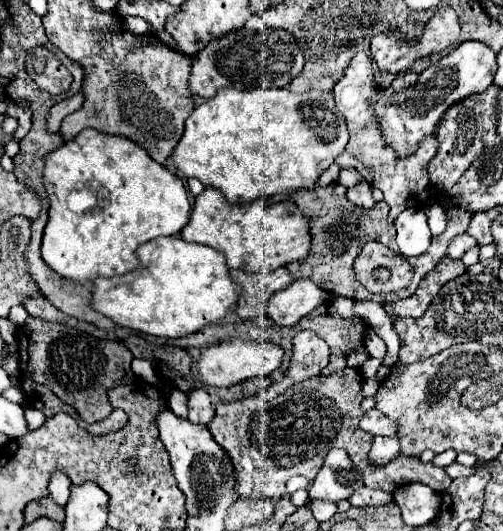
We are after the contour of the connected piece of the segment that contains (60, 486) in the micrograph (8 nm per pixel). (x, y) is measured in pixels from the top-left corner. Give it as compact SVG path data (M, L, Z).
M56 471L56 473L52 475L52 479L50 479L50 485L48 485L50 497L52 497L58 505L66 505L68 499L70 499L70 485L72 485L70 479L68 479L64 473Z

